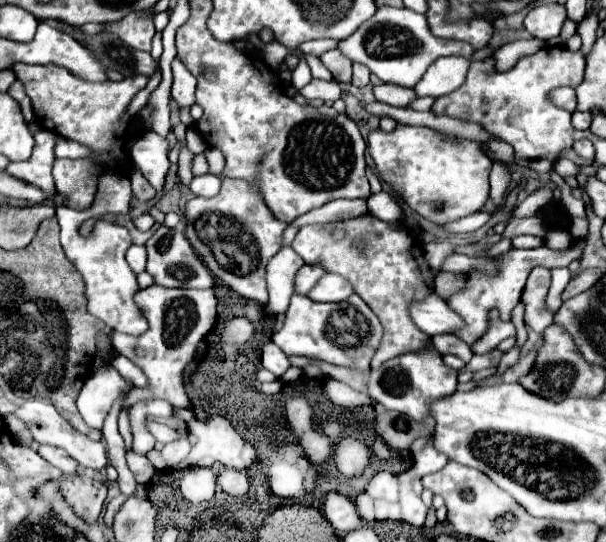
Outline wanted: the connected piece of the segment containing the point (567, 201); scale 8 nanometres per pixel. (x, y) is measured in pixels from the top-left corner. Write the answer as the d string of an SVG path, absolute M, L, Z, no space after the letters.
M554 168L550 170L551 180L557 185L561 192L560 202L566 209L568 215L573 217L586 217L585 203L582 199L573 198L572 189L565 183L560 182L560 176L555 174Z

